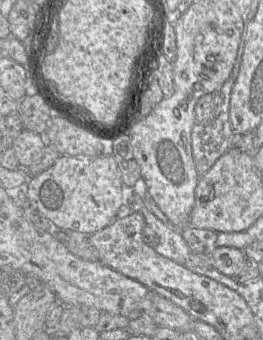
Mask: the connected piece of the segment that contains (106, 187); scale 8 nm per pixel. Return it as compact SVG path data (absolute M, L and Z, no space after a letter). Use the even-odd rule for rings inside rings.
M112 154L64 156L28 180L29 205L60 230L93 234L118 218L122 205L122 175Z

